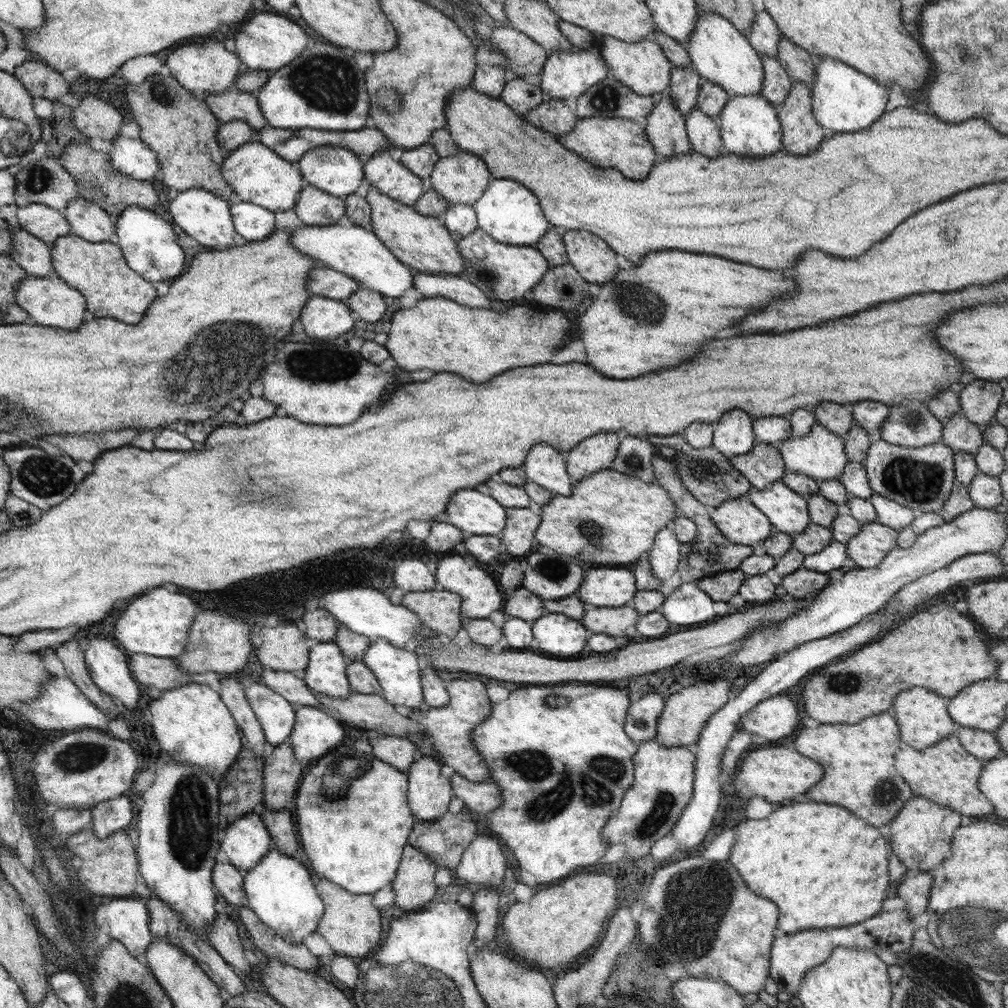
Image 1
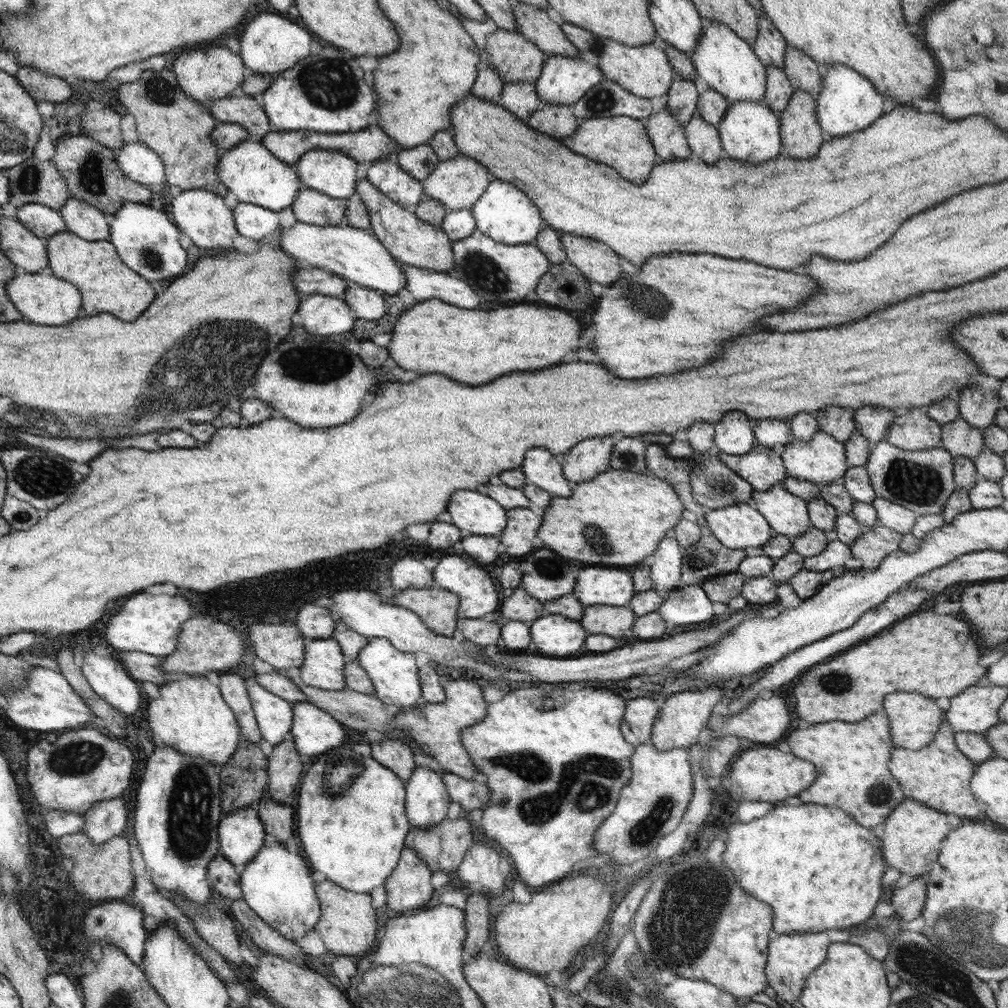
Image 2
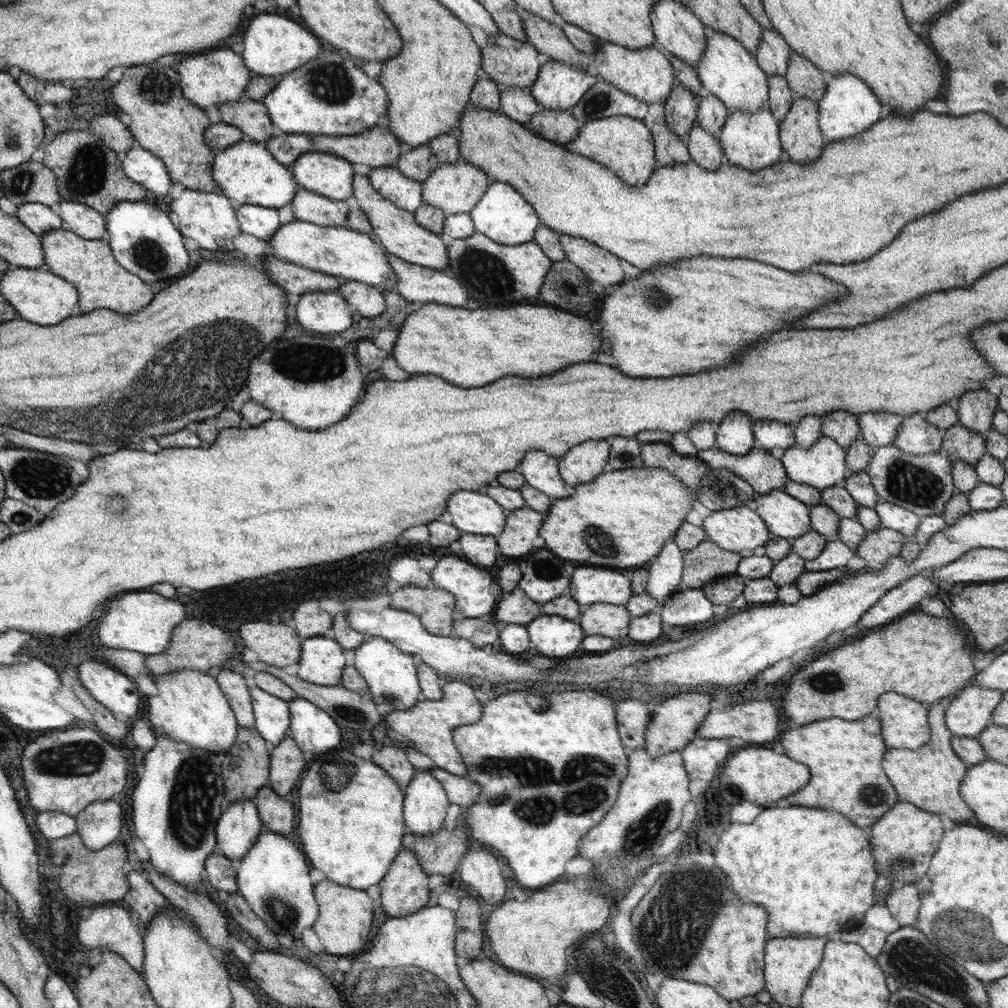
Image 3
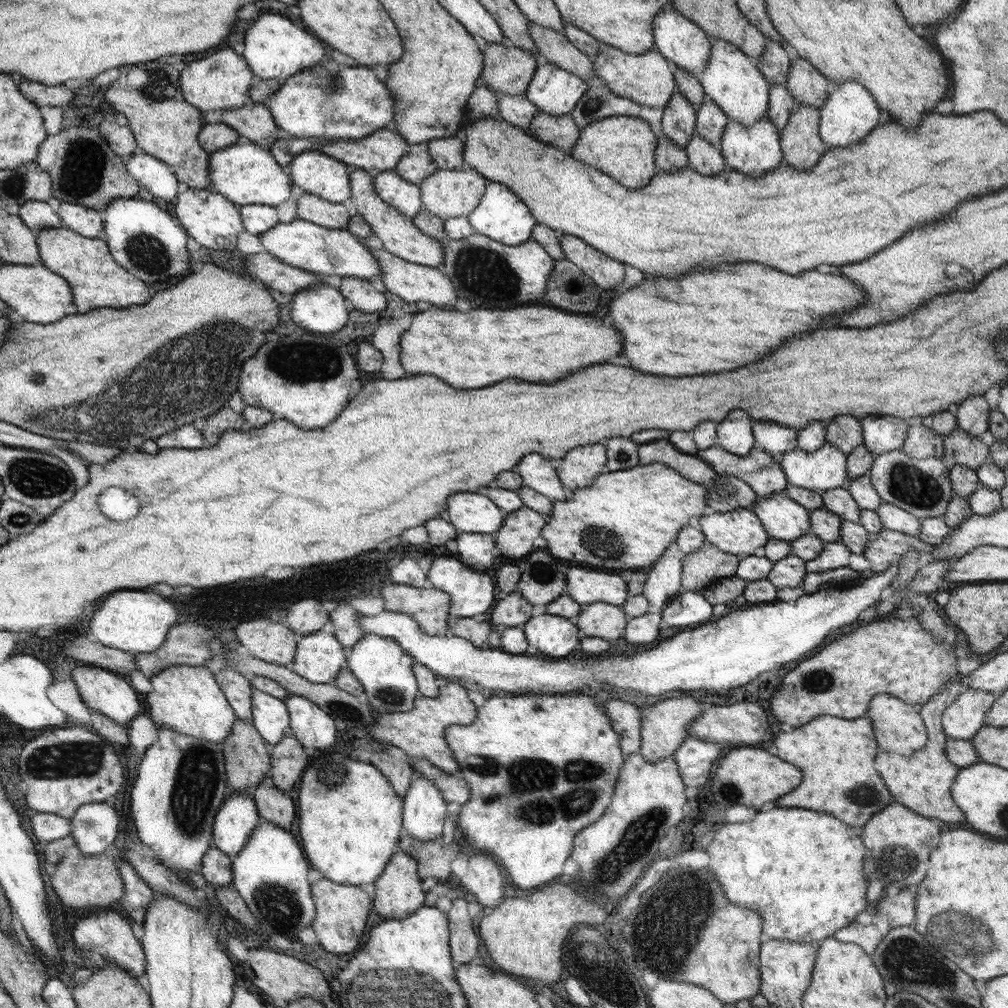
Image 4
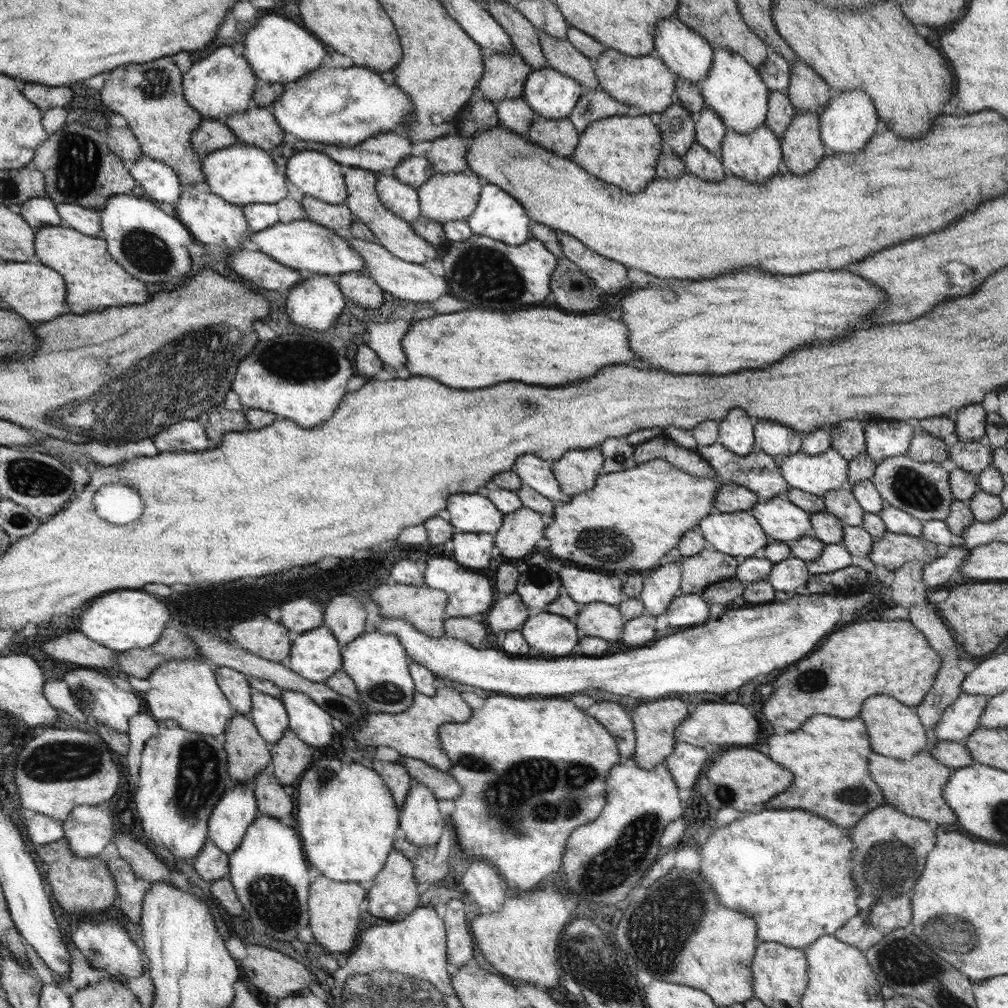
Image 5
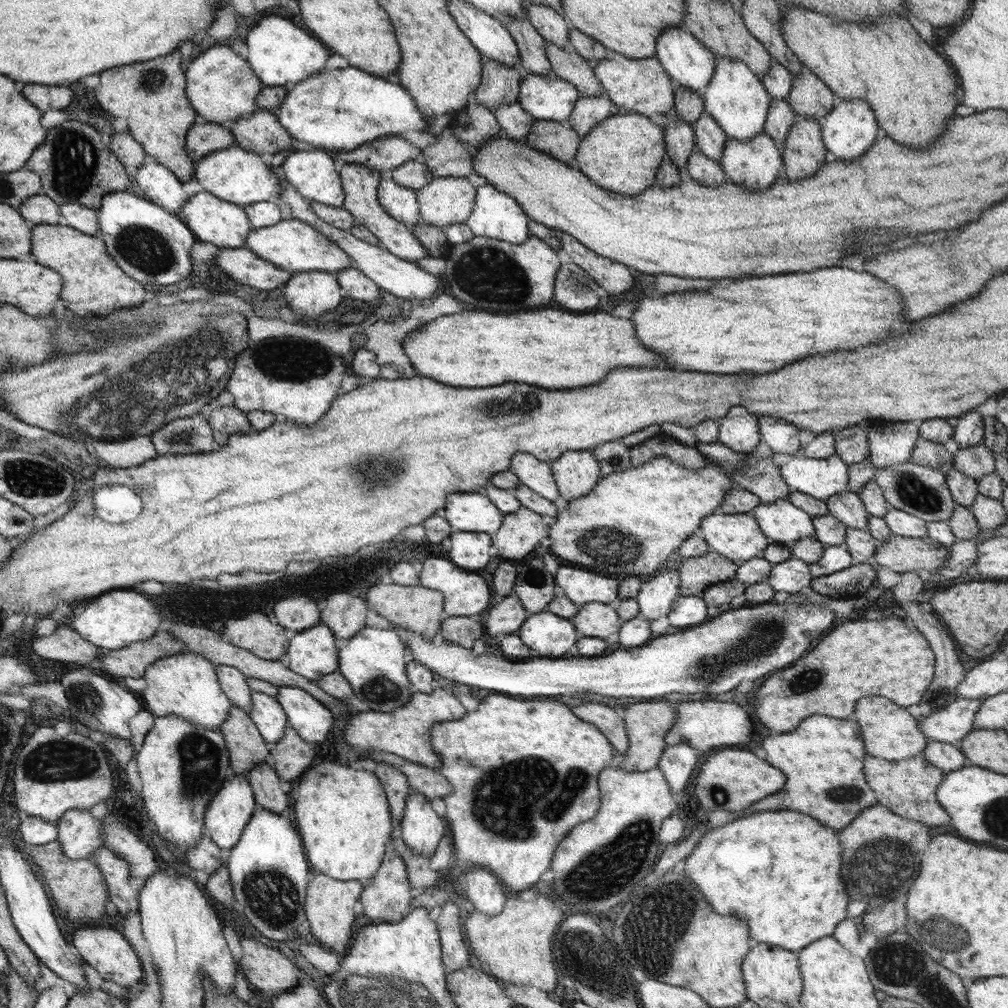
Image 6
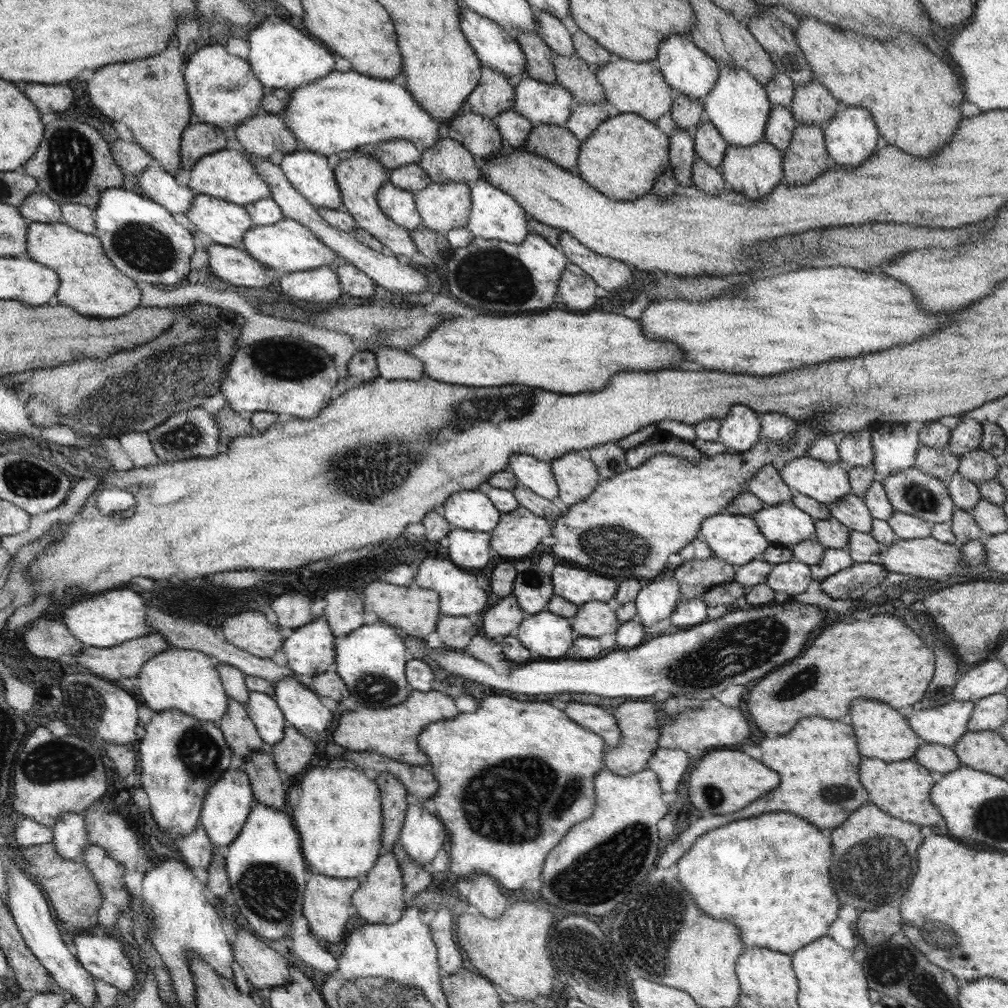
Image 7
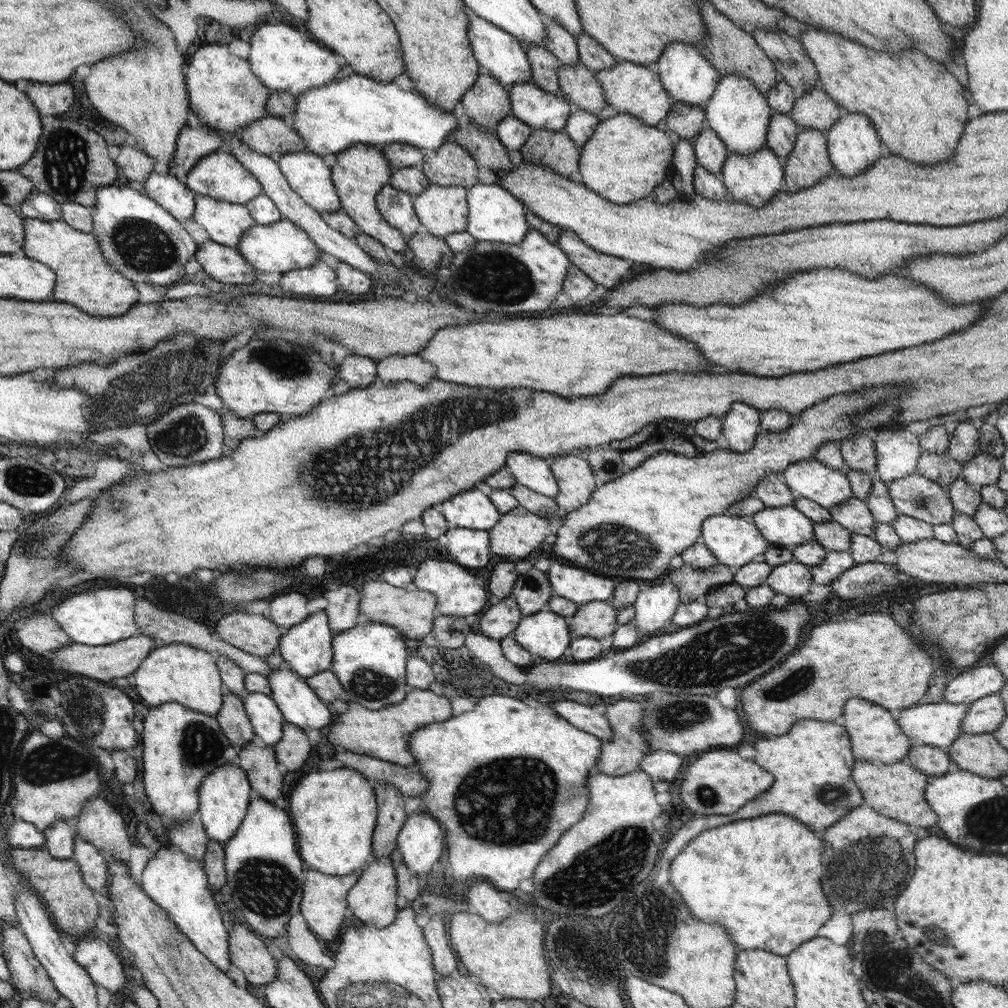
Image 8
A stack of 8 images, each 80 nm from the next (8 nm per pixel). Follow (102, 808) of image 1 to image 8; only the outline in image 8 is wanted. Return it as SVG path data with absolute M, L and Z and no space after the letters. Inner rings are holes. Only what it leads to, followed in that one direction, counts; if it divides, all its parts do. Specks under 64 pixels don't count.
M77 817L69 818L69 820L59 820L43 830L45 843L42 848L45 848L50 856L57 857L60 860L71 858L73 840L74 837L78 837L75 827L76 821Z

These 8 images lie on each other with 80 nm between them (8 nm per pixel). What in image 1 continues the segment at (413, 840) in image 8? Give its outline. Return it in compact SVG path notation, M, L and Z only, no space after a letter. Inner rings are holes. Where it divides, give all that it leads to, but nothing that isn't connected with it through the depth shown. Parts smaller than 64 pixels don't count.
M418 756L408 770L409 807L418 821L440 819L448 812L452 781L440 773L442 762L430 756Z

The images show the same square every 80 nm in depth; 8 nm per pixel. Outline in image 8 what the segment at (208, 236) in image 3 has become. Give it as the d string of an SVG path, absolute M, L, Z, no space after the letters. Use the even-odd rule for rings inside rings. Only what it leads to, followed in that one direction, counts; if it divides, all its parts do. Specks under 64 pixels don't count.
M203 195L197 197L197 212L193 219L208 232L210 240L227 247L236 247L241 236L256 224L244 205Z

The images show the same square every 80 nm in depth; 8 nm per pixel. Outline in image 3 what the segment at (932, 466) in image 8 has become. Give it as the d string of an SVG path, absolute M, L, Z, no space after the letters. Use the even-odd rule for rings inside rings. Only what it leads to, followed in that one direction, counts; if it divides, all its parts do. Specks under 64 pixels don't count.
M915 412L900 423L893 445L902 452L922 456L942 451L943 430L926 422L922 415Z

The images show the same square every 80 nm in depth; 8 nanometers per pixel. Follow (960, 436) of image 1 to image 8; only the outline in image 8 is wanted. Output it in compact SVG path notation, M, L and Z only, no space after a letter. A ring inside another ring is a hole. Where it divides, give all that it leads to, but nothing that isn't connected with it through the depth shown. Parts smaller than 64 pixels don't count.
M980 452L970 462L964 463L961 477L980 488L982 485L996 484L1002 471L1000 458Z

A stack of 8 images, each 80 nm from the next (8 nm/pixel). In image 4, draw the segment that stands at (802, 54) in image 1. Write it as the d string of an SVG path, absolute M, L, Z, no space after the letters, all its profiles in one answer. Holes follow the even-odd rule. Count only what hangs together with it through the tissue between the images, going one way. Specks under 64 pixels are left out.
M802 57L791 61L785 82L788 92L802 104L821 109L834 84Z

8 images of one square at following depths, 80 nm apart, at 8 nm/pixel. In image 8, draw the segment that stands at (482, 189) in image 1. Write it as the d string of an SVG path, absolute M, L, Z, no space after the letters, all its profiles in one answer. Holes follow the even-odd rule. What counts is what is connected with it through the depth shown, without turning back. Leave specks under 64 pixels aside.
M431 184L416 196L413 208L423 230L444 239L450 234L467 231L468 204L466 187Z

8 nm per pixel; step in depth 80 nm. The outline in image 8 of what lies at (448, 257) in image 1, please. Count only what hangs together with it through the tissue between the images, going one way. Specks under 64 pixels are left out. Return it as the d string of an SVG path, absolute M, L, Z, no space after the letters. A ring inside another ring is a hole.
M354 144L352 148L336 155L336 165L333 168L333 182L336 185L338 197L342 200L343 211L360 227L361 232L375 238L386 248L392 248L402 254L408 248L408 240L402 233L386 221L377 207L377 196L382 187L392 181L393 168L389 160L376 146Z

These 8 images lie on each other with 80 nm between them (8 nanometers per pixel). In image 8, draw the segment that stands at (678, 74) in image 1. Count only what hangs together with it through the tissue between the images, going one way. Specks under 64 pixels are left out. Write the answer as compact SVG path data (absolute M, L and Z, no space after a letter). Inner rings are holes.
M680 139L674 149L674 174L670 179L674 188L678 189L678 198L690 199L694 195L694 168L697 168L694 148L690 140Z

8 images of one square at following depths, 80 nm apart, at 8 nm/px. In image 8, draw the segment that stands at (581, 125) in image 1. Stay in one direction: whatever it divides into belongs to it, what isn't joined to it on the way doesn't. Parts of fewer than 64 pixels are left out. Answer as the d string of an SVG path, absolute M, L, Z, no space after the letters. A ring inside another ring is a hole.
M618 113L603 119L581 149L580 172L583 185L613 204L628 205L647 199L661 184L672 166L672 138L644 124L638 117Z

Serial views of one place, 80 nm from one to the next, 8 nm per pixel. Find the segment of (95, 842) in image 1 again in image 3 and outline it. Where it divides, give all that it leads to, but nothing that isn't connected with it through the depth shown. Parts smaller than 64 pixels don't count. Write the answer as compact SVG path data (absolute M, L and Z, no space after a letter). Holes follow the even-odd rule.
M76 832L61 839L54 839L48 844L54 860L61 858L61 869L57 870L58 886L64 891L66 898L76 904L88 902L119 902L129 893L129 880L126 880L126 846L119 839L100 850L86 848L84 840Z

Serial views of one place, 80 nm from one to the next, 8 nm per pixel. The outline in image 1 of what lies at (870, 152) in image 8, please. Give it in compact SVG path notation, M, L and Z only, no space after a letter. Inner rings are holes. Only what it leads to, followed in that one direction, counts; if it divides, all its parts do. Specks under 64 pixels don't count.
M824 56L816 59L816 62L815 81L811 86L813 115L828 134L860 132L887 112L884 108L888 102L888 88L841 60Z

